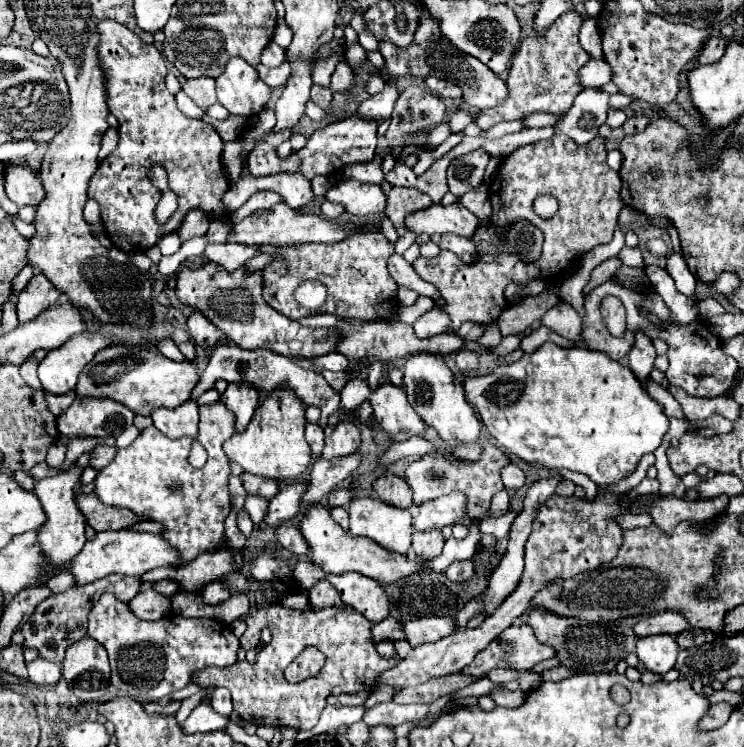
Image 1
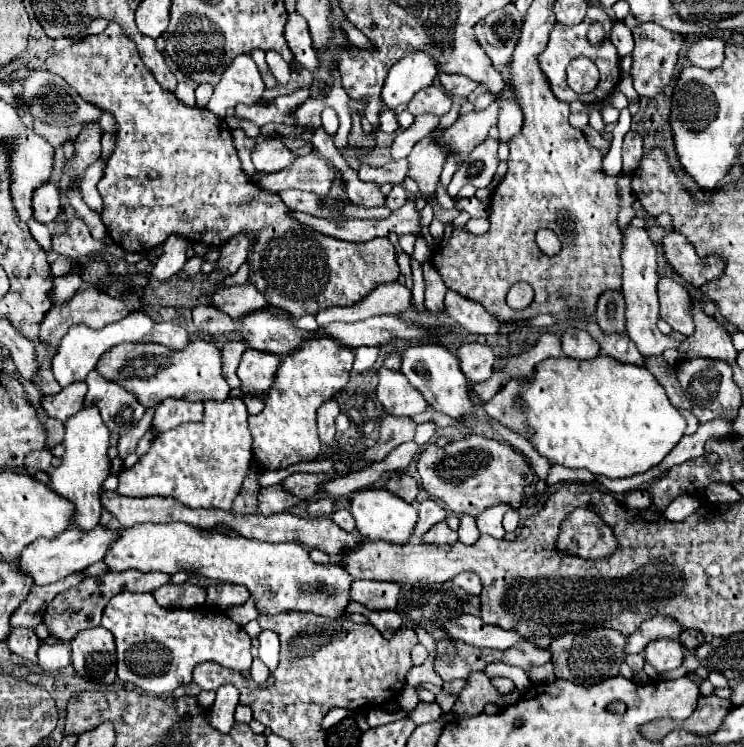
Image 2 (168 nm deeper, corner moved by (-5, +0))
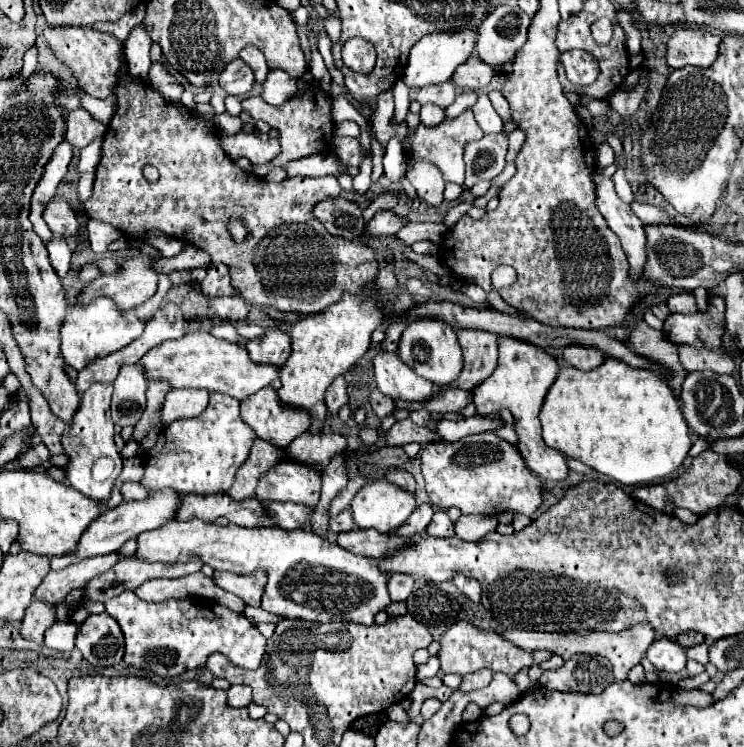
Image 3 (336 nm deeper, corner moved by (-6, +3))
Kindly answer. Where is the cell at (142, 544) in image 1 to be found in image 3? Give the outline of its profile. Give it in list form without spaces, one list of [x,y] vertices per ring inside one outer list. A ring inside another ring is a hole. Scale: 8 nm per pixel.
[[[202,519],[170,521],[160,529],[146,531],[138,537],[138,559],[182,563],[200,555],[214,571],[232,571],[238,575],[254,569],[268,571],[268,585],[264,591],[264,607],[270,613],[280,613],[288,619],[302,621],[354,621],[372,625],[374,615],[386,609],[392,601],[388,595],[388,573],[370,557],[354,555],[342,549],[336,541],[328,541],[314,531],[294,529],[286,531],[272,525],[218,527]]]

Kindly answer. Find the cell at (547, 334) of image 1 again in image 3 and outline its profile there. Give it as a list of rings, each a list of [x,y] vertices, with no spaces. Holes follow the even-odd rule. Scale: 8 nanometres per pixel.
[[[500,337],[500,355],[498,355],[498,367],[496,371],[482,381],[478,387],[472,391],[472,401],[476,405],[478,415],[490,415],[498,413],[500,409],[510,409],[518,425],[514,425],[516,433],[520,435],[518,449],[526,461],[526,465],[540,477],[540,479],[554,479],[554,481],[564,481],[568,477],[568,465],[562,453],[550,449],[544,439],[542,439],[542,429],[540,429],[540,407],[544,403],[544,397],[552,383],[556,381],[558,375],[558,363],[556,359],[534,347],[528,341],[516,339],[516,337]]]

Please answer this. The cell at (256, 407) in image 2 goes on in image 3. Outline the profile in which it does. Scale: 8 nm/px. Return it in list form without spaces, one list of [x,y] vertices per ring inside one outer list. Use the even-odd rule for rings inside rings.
[[[266,387],[266,389],[260,389],[258,393],[246,397],[240,401],[240,415],[244,419],[244,423],[248,423],[254,433],[272,443],[274,447],[278,449],[286,449],[298,435],[306,433],[310,427],[312,427],[312,417],[308,411],[304,409],[298,409],[298,407],[290,407],[290,405],[284,405],[278,397],[278,393],[272,389],[272,387]]]

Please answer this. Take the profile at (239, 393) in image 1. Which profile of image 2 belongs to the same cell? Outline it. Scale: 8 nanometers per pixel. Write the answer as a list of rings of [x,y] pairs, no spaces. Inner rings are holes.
[[[247,348],[243,352],[241,364],[237,368],[243,396],[257,396],[257,398],[263,396],[275,380],[275,372],[277,372],[279,362],[281,362],[279,356]]]

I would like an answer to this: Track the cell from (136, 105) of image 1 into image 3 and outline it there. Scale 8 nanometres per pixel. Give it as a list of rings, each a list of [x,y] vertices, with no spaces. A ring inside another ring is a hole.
[[[48,25],[44,29],[44,37],[56,57],[76,71],[80,87],[88,95],[102,97],[104,87],[110,87],[108,93],[118,97],[118,109],[104,135],[102,159],[96,167],[94,191],[84,201],[84,209],[90,219],[110,223],[128,237],[144,235],[150,229],[158,229],[184,243],[194,243],[196,247],[204,249],[212,257],[212,261],[228,265],[232,285],[240,291],[240,297],[250,301],[250,305],[254,307],[272,307],[276,311],[292,313],[320,313],[326,305],[338,301],[342,293],[350,293],[350,289],[358,289],[358,285],[366,285],[366,281],[376,279],[378,263],[374,259],[374,251],[358,241],[332,237],[312,213],[312,207],[316,203],[340,195],[342,189],[336,177],[292,177],[282,183],[270,183],[264,179],[258,181],[254,173],[246,173],[228,155],[224,155],[218,135],[206,131],[206,121],[200,115],[190,109],[180,111],[178,107],[164,101],[158,91],[150,89],[148,85],[136,83],[128,75],[118,75],[118,69],[122,67],[118,53],[124,47],[118,39],[92,27],[68,25]],[[108,71],[116,71],[116,75],[108,79]],[[148,163],[160,171],[160,179],[156,183],[148,183],[142,175],[142,169]],[[230,217],[244,219],[248,227],[248,237],[240,245],[232,241],[226,229]]]

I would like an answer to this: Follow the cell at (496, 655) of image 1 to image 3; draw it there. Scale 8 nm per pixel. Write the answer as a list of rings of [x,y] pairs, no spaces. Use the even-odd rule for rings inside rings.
[[[458,621],[454,623],[442,637],[440,637],[440,669],[444,673],[458,673],[458,675],[468,675],[478,669],[492,669],[494,673],[504,673],[508,677],[514,677],[520,669],[530,669],[532,665],[540,665],[552,657],[550,651],[524,651],[516,647],[512,641],[504,639],[502,635],[494,631],[482,631],[474,627],[468,621]]]

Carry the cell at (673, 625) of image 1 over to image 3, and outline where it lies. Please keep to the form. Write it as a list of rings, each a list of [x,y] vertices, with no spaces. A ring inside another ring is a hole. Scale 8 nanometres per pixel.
[[[634,625],[626,631],[620,633],[604,633],[604,631],[594,631],[588,635],[570,635],[570,633],[538,633],[538,631],[518,631],[518,629],[508,629],[500,633],[502,637],[506,637],[508,641],[516,641],[518,647],[526,649],[526,651],[536,651],[536,649],[546,649],[552,651],[556,655],[560,655],[564,661],[568,661],[572,655],[576,653],[590,653],[590,655],[602,655],[606,657],[612,667],[614,667],[614,675],[616,681],[624,681],[628,679],[628,671],[640,663],[640,659],[644,657],[646,649],[650,647],[650,643],[656,639],[656,633],[648,627],[648,625]]]

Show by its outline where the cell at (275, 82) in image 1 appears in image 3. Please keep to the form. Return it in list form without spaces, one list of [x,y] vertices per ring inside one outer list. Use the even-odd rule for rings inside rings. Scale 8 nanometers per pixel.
[[[250,45],[250,47],[242,49],[240,59],[252,69],[256,83],[262,83],[262,81],[266,79],[268,69],[266,69],[266,59],[262,57],[262,51],[260,51],[260,49],[254,49],[254,45]]]

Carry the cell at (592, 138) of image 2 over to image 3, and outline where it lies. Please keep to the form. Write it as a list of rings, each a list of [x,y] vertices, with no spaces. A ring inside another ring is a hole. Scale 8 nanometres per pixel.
[[[602,143],[598,147],[598,165],[600,167],[608,167],[608,165],[614,165],[614,163],[616,163],[616,157],[614,157],[612,147],[606,145],[606,143]]]

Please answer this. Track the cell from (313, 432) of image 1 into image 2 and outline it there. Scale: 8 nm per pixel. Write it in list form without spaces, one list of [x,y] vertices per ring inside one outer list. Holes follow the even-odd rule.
[[[335,400],[325,402],[319,412],[317,412],[317,430],[319,430],[319,440],[325,446],[331,446],[335,442],[335,418],[341,412],[339,404]]]

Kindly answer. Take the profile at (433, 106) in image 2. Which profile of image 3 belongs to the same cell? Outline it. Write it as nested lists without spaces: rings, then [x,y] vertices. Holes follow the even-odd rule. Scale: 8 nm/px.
[[[444,81],[444,83],[438,83],[438,85],[428,85],[428,87],[422,87],[418,91],[418,101],[422,105],[426,103],[434,103],[442,109],[446,109],[448,105],[454,103],[454,97],[456,97],[456,87],[452,81]]]

